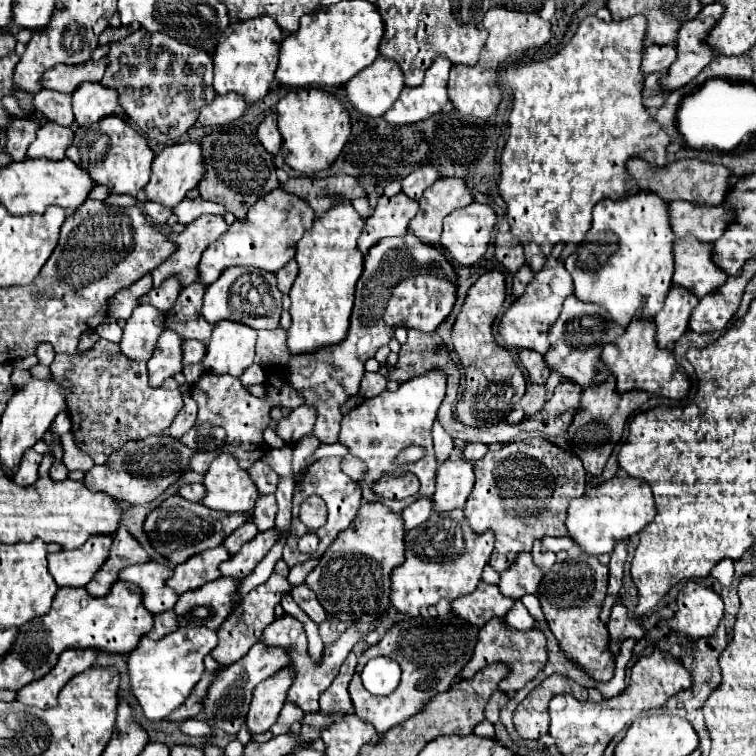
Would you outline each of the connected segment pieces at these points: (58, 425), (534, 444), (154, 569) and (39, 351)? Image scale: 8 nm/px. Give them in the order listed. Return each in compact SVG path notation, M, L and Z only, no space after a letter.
M67 410L62 411L57 415L50 430L60 439L61 435L71 431L71 419Z
M543 437L505 443L499 451L489 451L483 459L475 461L473 469L475 469L475 487L473 493L469 495L469 501L465 503L463 513L475 533L485 533L489 529L495 533L495 549L489 565L499 573L503 573L513 565L517 553L531 551L535 539L541 539L547 533L553 537L563 537L567 533L565 529L567 507L571 499L583 495L585 481L587 481L585 469L577 453L563 451Z
M153 561L141 565L129 565L119 573L119 581L133 583L141 589L141 599L149 613L169 611L177 603L177 593L165 585L169 577L171 577L171 567Z
M41 343L41 345L37 345L35 355L37 355L37 359L39 359L41 365L51 365L51 361L55 357L55 351L53 351L53 347L49 343Z

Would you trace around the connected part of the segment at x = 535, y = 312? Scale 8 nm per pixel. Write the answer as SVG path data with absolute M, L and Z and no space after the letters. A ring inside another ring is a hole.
M553 251L549 255L549 259L545 261L543 269L527 285L525 293L515 303L511 303L511 307L503 313L497 331L499 331L505 347L507 349L533 349L533 351L545 355L549 349L547 331L557 321L557 317L561 313L561 305L571 293L573 293L573 281L569 279L569 273L565 271L565 267L559 259L559 253Z

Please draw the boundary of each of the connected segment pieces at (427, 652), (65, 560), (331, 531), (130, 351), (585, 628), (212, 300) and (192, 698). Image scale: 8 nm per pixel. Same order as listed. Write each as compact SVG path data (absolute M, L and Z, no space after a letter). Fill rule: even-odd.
M445 615L445 617L431 617L431 619L407 619L401 623L395 623L387 635L377 643L371 645L357 663L355 675L349 683L349 695L353 699L355 715L367 723L371 723L379 735L387 733L393 725L399 725L401 721L407 721L415 713L419 713L429 699L433 699L437 693L443 693L445 689L451 687L455 681L457 673L465 667L465 663L473 655L473 647L477 641L477 627L461 621L455 615ZM373 657L391 657L401 665L401 683L399 687L385 697L375 697L371 695L363 683L361 683L361 669L365 663Z
M89 537L81 549L49 553L49 573L59 587L83 587L109 557L111 537Z
M325 457L325 459L315 461L301 475L301 483L297 483L297 491L293 493L293 509L299 509L299 499L303 499L309 493L319 495L327 505L327 523L315 531L317 537L319 537L317 557L321 557L325 553L325 549L333 543L333 539L339 535L341 529L347 529L351 525L351 521L355 519L355 515L357 515L357 511L361 507L361 489L353 479L349 479L341 471L339 463L341 463L341 457Z
M139 305L123 327L123 339L119 343L121 353L131 361L147 361L163 331L163 321L161 311L151 305Z
M579 555L555 563L539 585L539 601L561 651L569 655L593 681L609 681L613 677L613 655L609 653L609 633L599 621L599 611L607 595L607 567L597 557Z
M229 267L221 277L207 287L203 299L203 317L217 325L219 321L237 321L251 329L277 329L281 315L281 291L277 289L275 275L253 267Z
M204 671L200 681L193 687L191 695L185 699L183 705L179 705L179 707L167 717L167 721L171 721L171 723L181 723L181 721L185 721L185 719L193 719L193 717L201 711L202 700L207 694L212 680L213 675Z

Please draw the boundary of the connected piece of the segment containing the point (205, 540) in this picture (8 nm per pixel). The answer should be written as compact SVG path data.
M179 495L167 497L157 509L153 509L143 521L143 531L151 543L151 547L161 553L171 565L179 565L191 555L197 555L209 547L217 547L223 539L241 527L251 513L221 513L207 509L201 503L191 503Z

